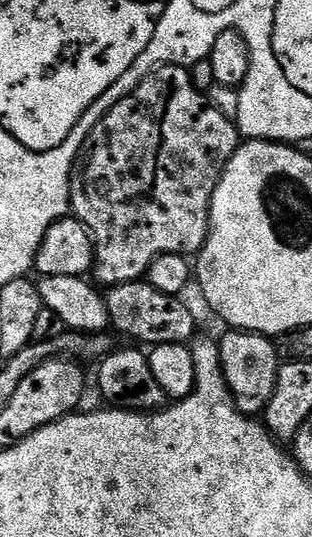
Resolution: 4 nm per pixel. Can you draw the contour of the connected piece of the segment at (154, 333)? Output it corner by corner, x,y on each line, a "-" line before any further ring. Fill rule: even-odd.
148,280
119,284
105,294
112,329
134,338
137,341
134,343
149,342
150,347
168,342
188,343
198,333
196,316
189,311
188,304
181,301
185,300
159,292

